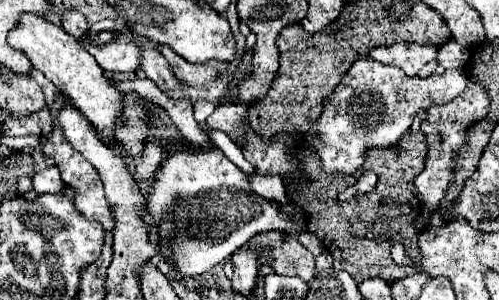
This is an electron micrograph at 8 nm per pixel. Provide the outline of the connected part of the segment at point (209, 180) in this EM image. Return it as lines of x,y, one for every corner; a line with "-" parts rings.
207,137
207,145
201,145
201,147
199,145
189,147
185,141
169,139
167,151
169,155
155,175
153,193
151,193
151,199
147,201
143,219
147,229
157,227
157,233
159,233
157,251
169,261
169,265
175,267
179,277
187,279
187,277
195,277
209,271
213,265
231,257
243,243
247,243
259,231
269,231
269,229
297,231
297,233
305,231
305,223
295,223
287,215
287,211
259,197
249,185
249,175
243,173
237,165
233,165
221,153
221,149
213,143
213,139

